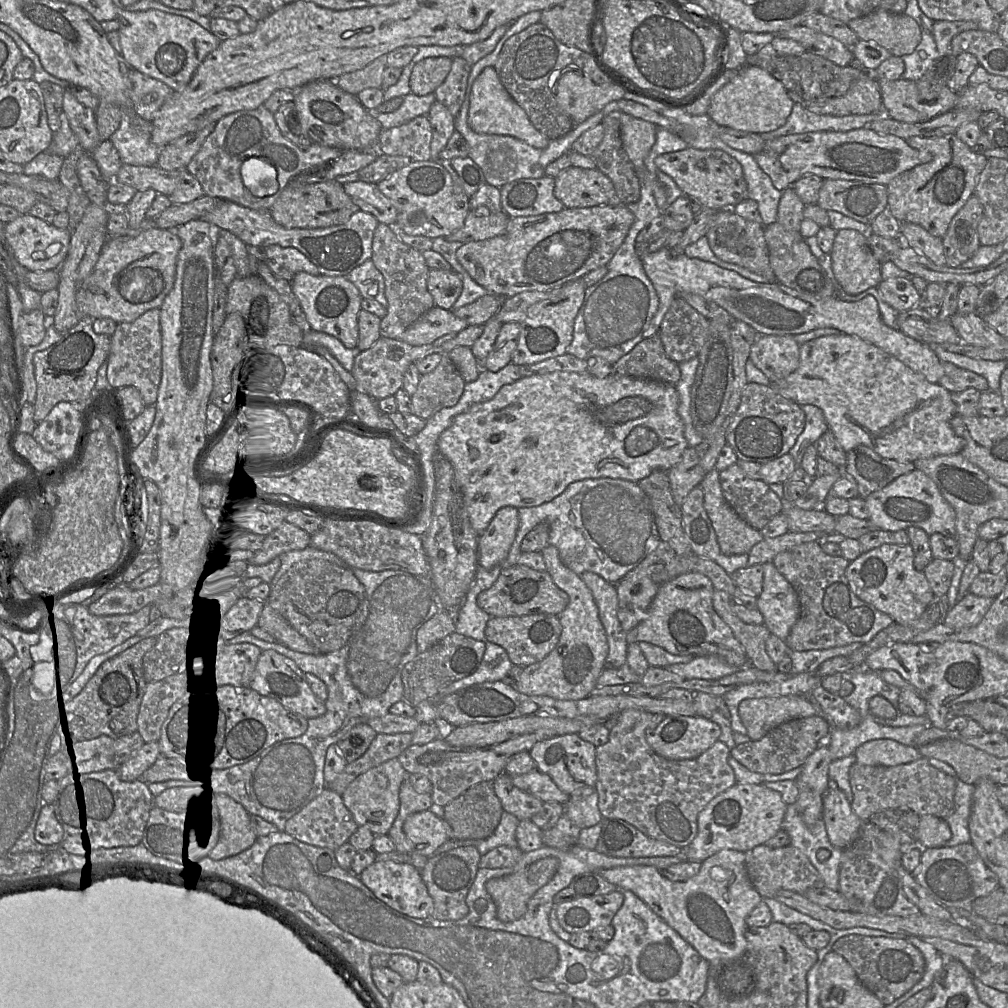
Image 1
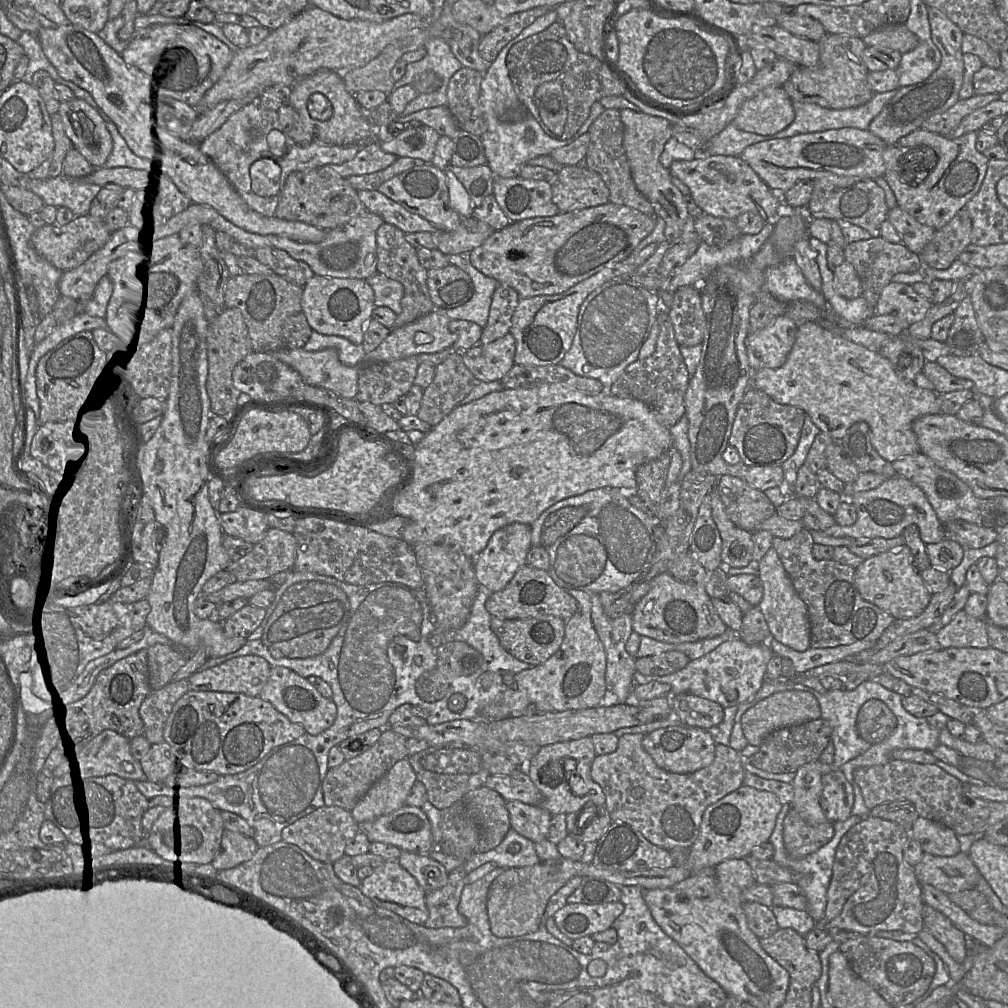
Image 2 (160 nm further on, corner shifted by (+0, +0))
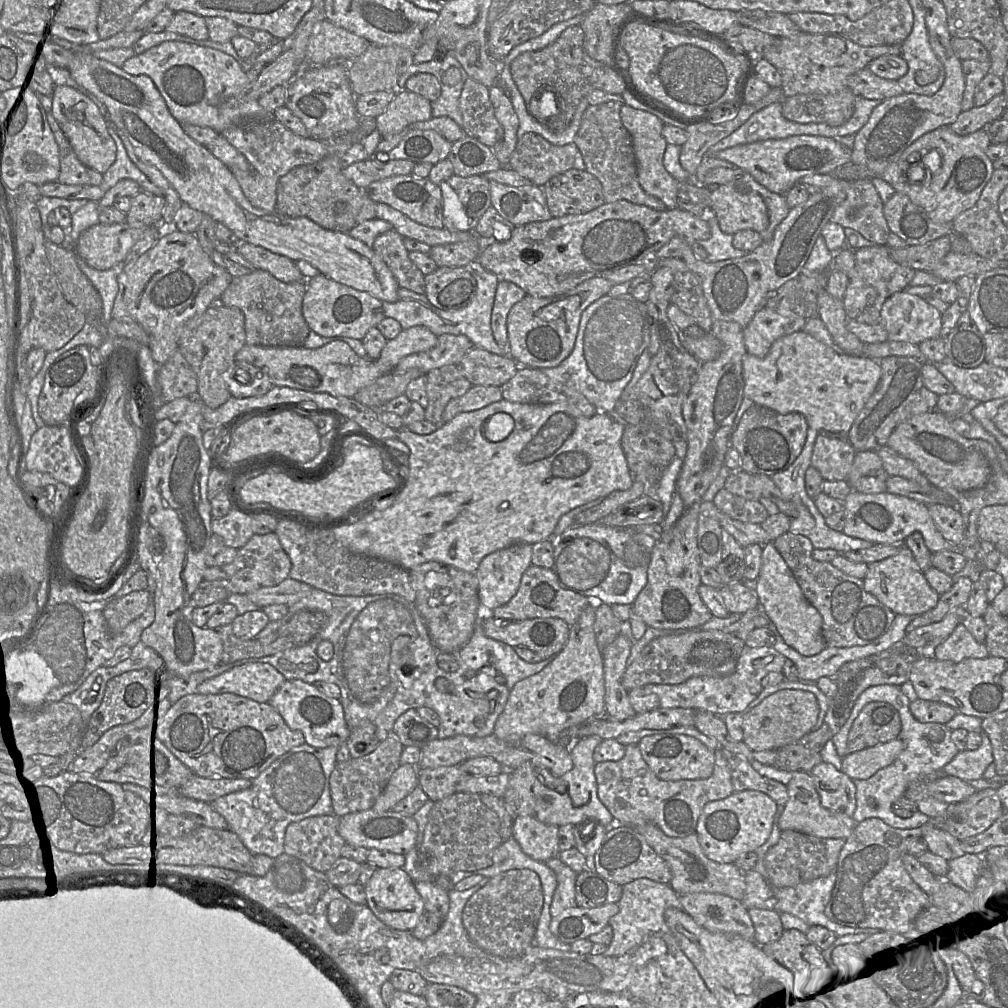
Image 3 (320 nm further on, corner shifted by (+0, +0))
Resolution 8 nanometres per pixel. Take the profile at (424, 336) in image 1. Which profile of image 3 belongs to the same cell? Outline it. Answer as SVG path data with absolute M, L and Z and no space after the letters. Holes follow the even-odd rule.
M425 326L402 329L393 339L387 340L380 356L375 359L358 356L341 340L318 348L289 346L256 346L245 344L235 355L235 361L245 361L266 373L273 386L287 386L308 392L326 392L332 396L353 397L360 389L393 370L405 356L433 348L438 336Z

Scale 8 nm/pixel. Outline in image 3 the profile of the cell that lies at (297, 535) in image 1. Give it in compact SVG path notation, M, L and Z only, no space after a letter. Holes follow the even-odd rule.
M276 533L254 534L245 546L238 550L230 564L207 567L204 580L219 582L230 594L249 594L262 587L275 586L289 577L291 561Z

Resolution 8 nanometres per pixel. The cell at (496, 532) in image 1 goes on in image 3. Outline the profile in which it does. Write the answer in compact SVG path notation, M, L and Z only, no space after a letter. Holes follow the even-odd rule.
M514 544L485 556L475 571L478 581L478 597L487 612L506 604L517 592L525 570L531 563L532 545Z

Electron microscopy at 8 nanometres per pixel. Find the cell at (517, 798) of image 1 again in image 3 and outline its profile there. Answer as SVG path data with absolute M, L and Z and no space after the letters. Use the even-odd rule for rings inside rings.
M517 816L513 820L512 837L522 851L534 860L547 862L559 856L558 826L545 824L535 816Z

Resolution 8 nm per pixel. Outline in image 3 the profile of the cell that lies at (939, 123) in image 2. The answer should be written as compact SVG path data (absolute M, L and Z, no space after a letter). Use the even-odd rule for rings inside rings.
M1001 93L983 106L974 106L970 110L962 111L949 127L957 135L965 136L985 129L990 123L1001 118L1006 108L1006 98Z

